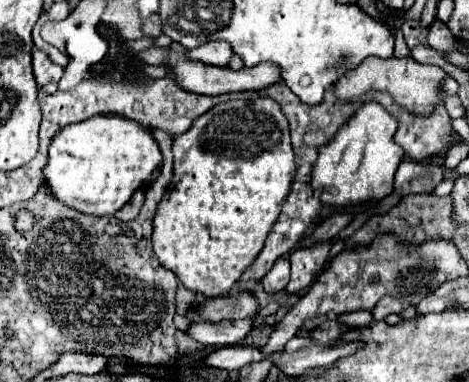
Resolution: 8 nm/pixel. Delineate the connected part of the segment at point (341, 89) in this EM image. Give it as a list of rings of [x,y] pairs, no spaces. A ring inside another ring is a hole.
[[[367,57],[359,67],[351,69],[347,75],[343,75],[333,87],[335,93],[349,101],[361,93],[367,91],[387,91],[399,105],[407,107],[411,113],[417,115],[429,115],[437,103],[441,103],[441,79],[445,77],[445,71],[435,65],[421,65],[417,61],[409,59],[379,59],[379,57]]]

